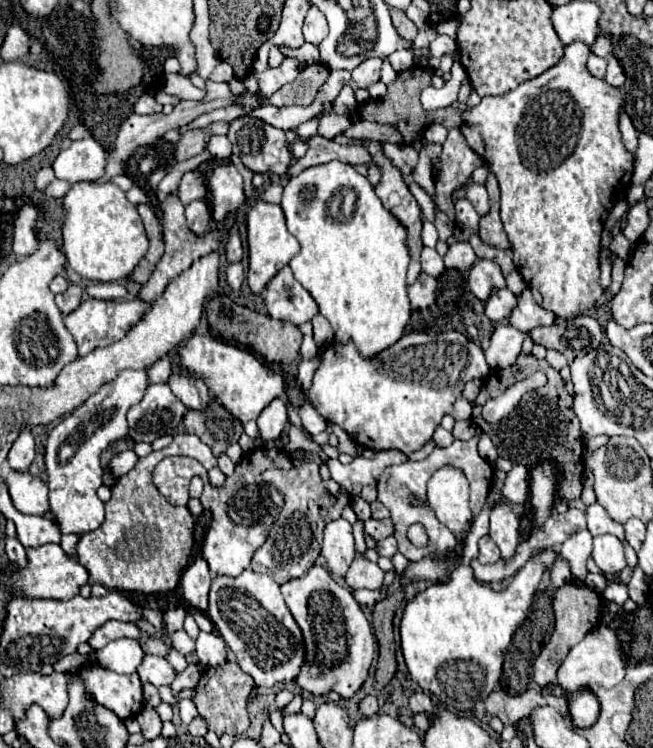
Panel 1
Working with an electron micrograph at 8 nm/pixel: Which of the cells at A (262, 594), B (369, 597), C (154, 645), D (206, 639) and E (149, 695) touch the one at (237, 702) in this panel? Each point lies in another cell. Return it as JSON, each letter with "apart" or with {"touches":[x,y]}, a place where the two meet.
{"A":{"touches":[245,672]},"B":"apart","C":"apart","D":{"touches":[216,665]},"E":"apart"}

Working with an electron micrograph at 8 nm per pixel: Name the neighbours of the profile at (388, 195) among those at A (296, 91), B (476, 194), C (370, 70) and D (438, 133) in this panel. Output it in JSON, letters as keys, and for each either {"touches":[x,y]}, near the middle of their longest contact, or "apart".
{"A":"apart","B":"apart","C":"apart","D":"apart"}

